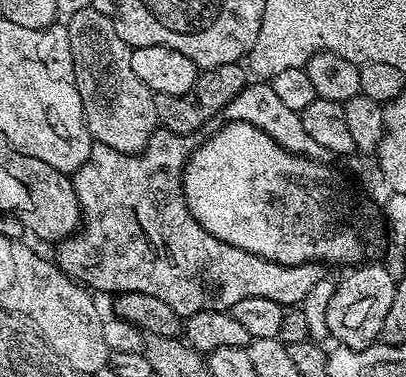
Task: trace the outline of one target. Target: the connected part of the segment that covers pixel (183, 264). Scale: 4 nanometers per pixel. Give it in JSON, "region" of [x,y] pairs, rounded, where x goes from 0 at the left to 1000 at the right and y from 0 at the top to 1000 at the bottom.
{"region":[[[392,340],[369,355],[360,393],[347,406],[328,411],[298,406],[296,401],[276,401],[276,390],[266,390],[264,385],[224,382],[217,422],[177,464],[187,528],[195,531],[195,549],[200,554],[200,599],[180,626],[140,642],[138,660],[143,660],[143,682],[138,679],[138,700],[143,711],[155,714],[182,745],[190,745],[195,756],[222,772],[244,767],[251,777],[271,777],[268,782],[288,782],[296,777],[374,782],[384,793],[397,793],[401,804],[414,804],[414,814],[424,814],[424,825],[433,825],[438,838],[451,846],[493,825],[564,825],[581,804],[591,804],[591,793],[670,793],[677,804],[690,804],[700,814],[741,812],[744,798],[759,782],[759,772],[768,772],[768,761],[778,761],[778,751],[798,743],[798,724],[793,724],[796,706],[791,700],[692,703],[677,692],[650,687],[640,676],[621,676],[611,666],[601,666],[591,655],[571,655],[562,645],[532,634],[532,623],[502,613],[498,594],[473,570],[473,560],[463,549],[458,520],[453,517],[448,459],[458,451],[458,435],[463,432],[468,408],[500,374],[502,363],[495,350],[443,355]]]}

